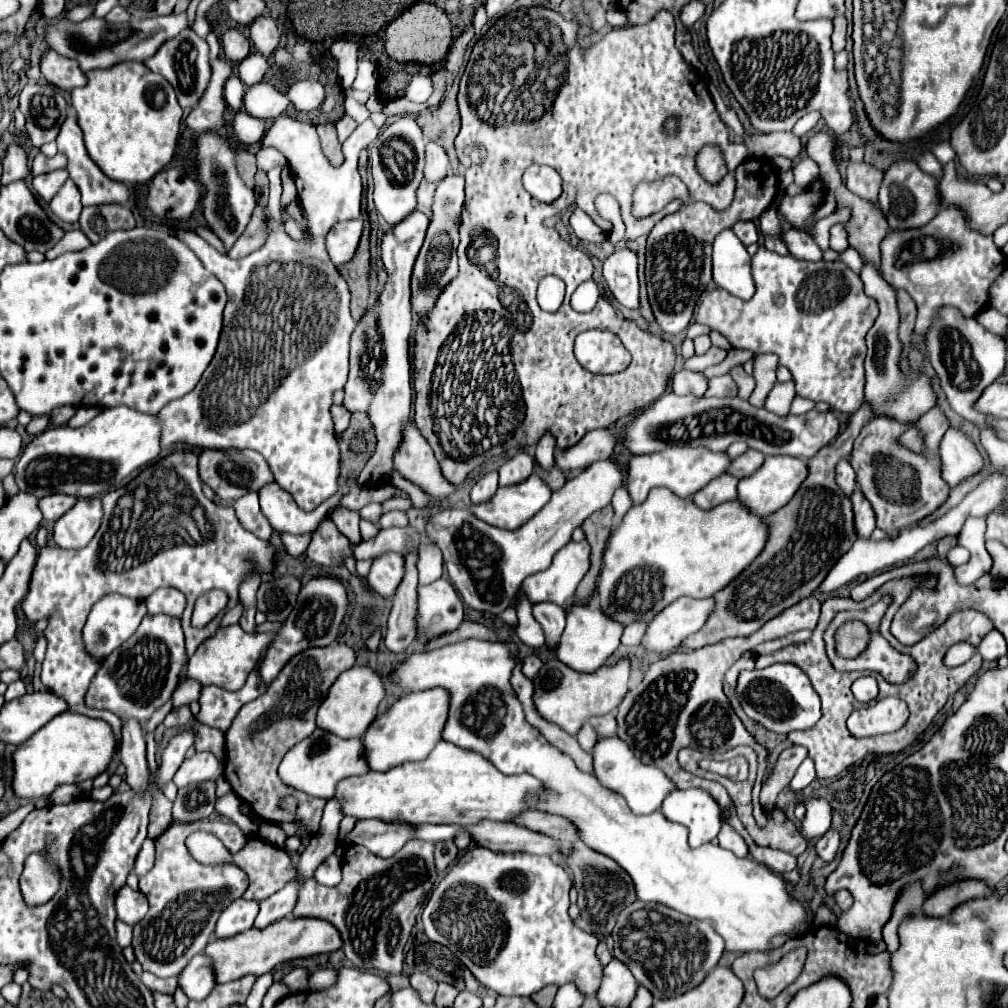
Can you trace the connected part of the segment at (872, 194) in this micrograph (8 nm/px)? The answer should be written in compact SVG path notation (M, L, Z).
M850 161L846 167L846 187L848 191L870 199L870 201L878 201L878 189L880 189L880 181L882 181L882 171L874 169L868 163L854 163Z

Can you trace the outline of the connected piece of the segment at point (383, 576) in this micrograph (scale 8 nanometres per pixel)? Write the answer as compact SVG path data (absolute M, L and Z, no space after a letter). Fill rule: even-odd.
M390 551L372 559L372 567L366 581L382 597L390 599L394 595L396 585L402 581L402 577L404 577L404 557Z

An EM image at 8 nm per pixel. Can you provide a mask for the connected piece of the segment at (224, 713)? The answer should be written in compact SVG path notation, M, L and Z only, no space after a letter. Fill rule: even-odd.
M254 679L254 689L252 687L242 687L240 691L226 691L214 685L203 686L200 699L200 711L195 716L200 723L208 727L216 727L220 731L226 731L240 711L240 707L252 699L256 699L260 693L260 683Z

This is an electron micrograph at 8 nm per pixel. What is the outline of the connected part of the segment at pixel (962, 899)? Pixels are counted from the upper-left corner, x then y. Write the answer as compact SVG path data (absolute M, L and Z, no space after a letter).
M962 881L944 889L938 889L932 897L928 897L922 905L922 915L926 917L948 917L958 905L984 897L990 887L982 881Z

